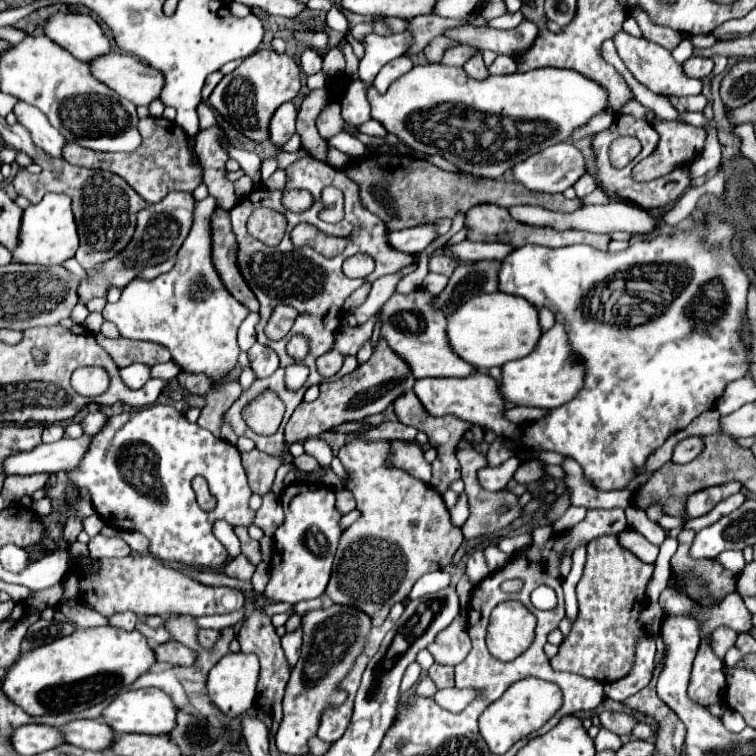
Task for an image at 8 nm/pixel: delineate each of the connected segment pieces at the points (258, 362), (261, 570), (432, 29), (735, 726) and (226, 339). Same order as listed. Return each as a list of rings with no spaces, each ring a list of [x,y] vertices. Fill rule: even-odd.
[[[258,342],[248,350],[248,358],[252,370],[256,372],[256,378],[268,378],[280,366],[278,356],[268,346],[262,346]]]
[[[258,564],[256,566],[256,572],[254,572],[254,576],[252,576],[252,584],[254,584],[254,592],[256,594],[262,594],[264,592],[264,588],[266,588],[266,584],[268,584],[268,578],[270,578],[270,574],[268,574],[268,564]]]
[[[424,14],[424,16],[416,16],[412,20],[406,20],[408,22],[408,32],[412,34],[412,50],[408,52],[410,56],[416,56],[418,52],[424,50],[424,46],[440,36],[446,28],[452,28],[452,26],[460,26],[460,24],[466,24],[464,20],[450,20],[450,18],[442,18],[442,16],[436,16],[436,14]]]
[[[726,710],[724,716],[722,716],[722,722],[724,722],[724,726],[726,726],[730,732],[740,732],[740,730],[746,728],[744,718],[742,718],[740,714],[736,714],[734,710]]]
[[[206,196],[195,202],[194,221],[188,238],[184,240],[176,266],[154,280],[132,280],[122,290],[122,300],[106,304],[104,320],[116,322],[122,336],[130,340],[158,342],[170,348],[174,362],[186,372],[204,372],[214,382],[220,382],[238,362],[236,330],[248,316],[248,310],[228,294],[210,258],[210,220],[216,200]]]

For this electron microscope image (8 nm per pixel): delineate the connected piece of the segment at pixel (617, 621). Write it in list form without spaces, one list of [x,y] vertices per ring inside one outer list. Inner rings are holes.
[[[600,536],[588,542],[584,572],[576,584],[580,614],[572,624],[568,638],[560,644],[560,652],[550,660],[552,668],[592,678],[602,684],[624,678],[634,664],[634,646],[644,634],[640,610],[646,608],[644,592],[652,572],[654,564],[646,564],[624,550],[616,536]]]

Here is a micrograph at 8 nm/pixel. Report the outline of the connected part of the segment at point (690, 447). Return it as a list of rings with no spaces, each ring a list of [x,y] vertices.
[[[690,436],[690,438],[684,438],[682,442],[678,442],[674,446],[674,452],[672,452],[672,462],[674,464],[688,464],[690,460],[696,458],[696,454],[700,454],[704,448],[704,442],[698,438],[698,436]]]

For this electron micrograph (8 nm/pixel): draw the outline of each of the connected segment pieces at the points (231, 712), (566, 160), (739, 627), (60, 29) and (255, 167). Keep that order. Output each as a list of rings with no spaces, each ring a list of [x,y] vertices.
[[[230,652],[208,674],[208,696],[228,718],[238,718],[256,702],[258,658]]]
[[[568,142],[544,148],[540,154],[516,162],[512,176],[516,182],[534,192],[564,192],[584,174],[584,156]]]
[[[737,592],[728,594],[714,610],[704,612],[702,638],[710,636],[716,626],[728,626],[736,632],[748,632],[752,628],[752,614]]]
[[[54,12],[44,22],[44,34],[82,62],[110,52],[108,38],[88,14]]]
[[[230,144],[230,146],[228,146],[228,154],[230,154],[230,158],[234,158],[234,160],[240,162],[244,174],[250,176],[254,184],[260,184],[260,182],[262,182],[262,178],[260,178],[260,158],[258,158],[254,152],[238,150],[238,148],[234,148],[234,146]]]

